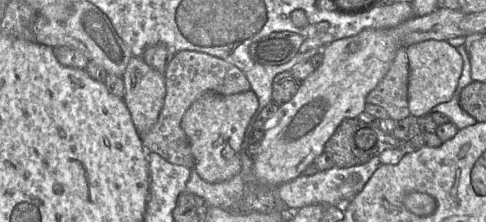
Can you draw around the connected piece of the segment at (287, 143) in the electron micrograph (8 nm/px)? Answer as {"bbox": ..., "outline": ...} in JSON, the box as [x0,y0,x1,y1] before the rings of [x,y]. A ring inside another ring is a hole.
{"bbox":[253,29,399,187],"outline":[[[367,29],[359,34],[336,40],[323,48],[324,59],[322,64],[314,70],[305,80],[303,80],[299,86],[297,93],[292,97],[291,100],[279,106],[275,113],[272,121],[265,130],[264,137],[253,154],[253,178],[262,186],[265,187],[277,187],[281,184],[287,183],[298,176],[302,175],[303,171],[312,163],[314,160],[324,152],[326,142],[330,139],[332,134],[335,132],[340,123],[346,118],[358,118],[365,109],[367,95],[380,83],[385,74],[390,69],[392,62],[399,49],[398,44],[392,37],[391,29]]]}

